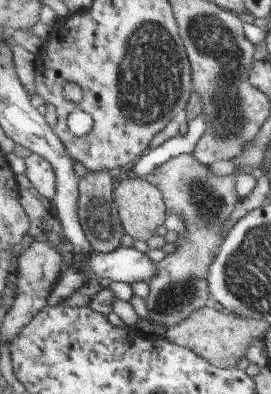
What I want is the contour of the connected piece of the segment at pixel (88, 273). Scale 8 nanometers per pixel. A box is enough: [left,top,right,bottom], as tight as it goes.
[48,246,158,306]

